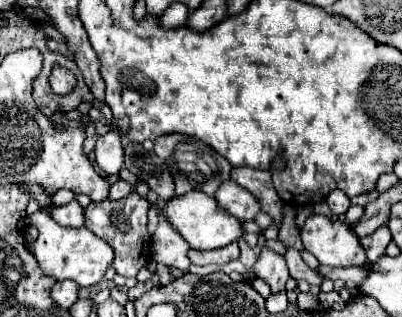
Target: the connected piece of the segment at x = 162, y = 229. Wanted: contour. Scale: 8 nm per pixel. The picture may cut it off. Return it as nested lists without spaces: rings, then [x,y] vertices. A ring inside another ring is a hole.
[[[157,205],[157,213],[159,213],[159,225],[157,225],[157,229],[153,233],[153,239],[151,239],[151,259],[157,261],[157,263],[163,263],[167,267],[175,267],[175,269],[181,269],[183,273],[187,273],[189,265],[191,265],[191,261],[187,257],[187,251],[191,247],[165,221],[161,205]]]

